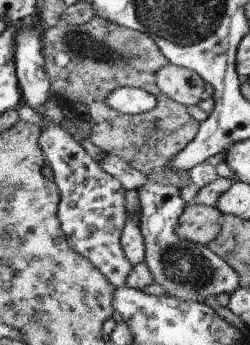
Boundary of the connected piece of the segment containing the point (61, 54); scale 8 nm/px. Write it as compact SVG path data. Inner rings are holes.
M93 17L89 22L80 25L58 24L56 27L41 28L41 54L44 70L49 78L49 93L56 97L60 104L69 112L70 104L85 104L89 116L88 139L107 156L119 156L129 166L145 175L147 181L160 185L171 185L182 189L189 184L187 172L173 172L169 168L169 158L183 150L193 140L200 122L194 120L182 104L166 97L155 84L154 73L163 68L168 60L159 52L157 44L149 36L121 27L121 24L109 22L103 18ZM133 87L147 91L155 98L155 106L147 112L139 114L121 114L105 104L105 98L117 88Z

